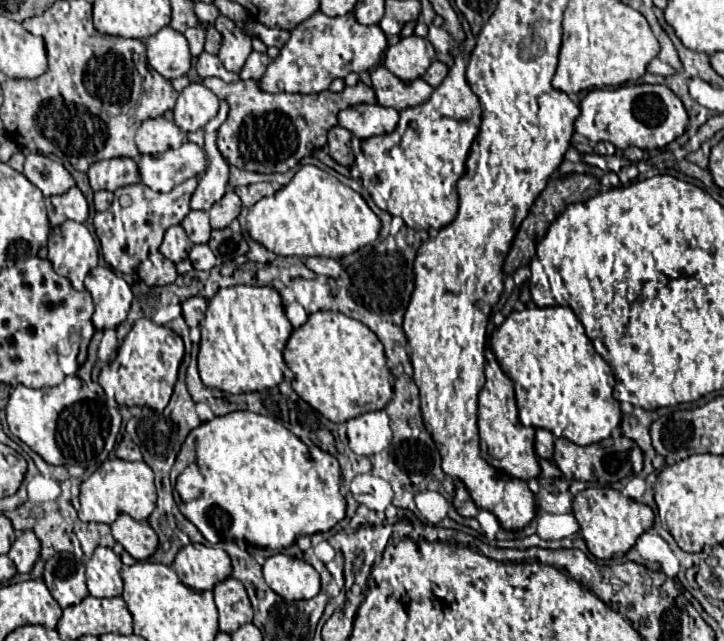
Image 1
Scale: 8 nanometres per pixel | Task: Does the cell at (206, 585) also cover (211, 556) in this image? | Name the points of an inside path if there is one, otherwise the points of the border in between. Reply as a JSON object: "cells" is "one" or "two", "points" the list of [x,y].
{"cells":"one","points":[[208,571]]}

